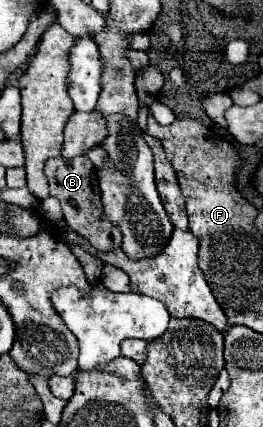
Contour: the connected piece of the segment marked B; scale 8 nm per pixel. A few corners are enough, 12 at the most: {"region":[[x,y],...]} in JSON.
{"region":[[86,156],[46,162],[64,220],[100,252],[122,232],[104,214]]}

